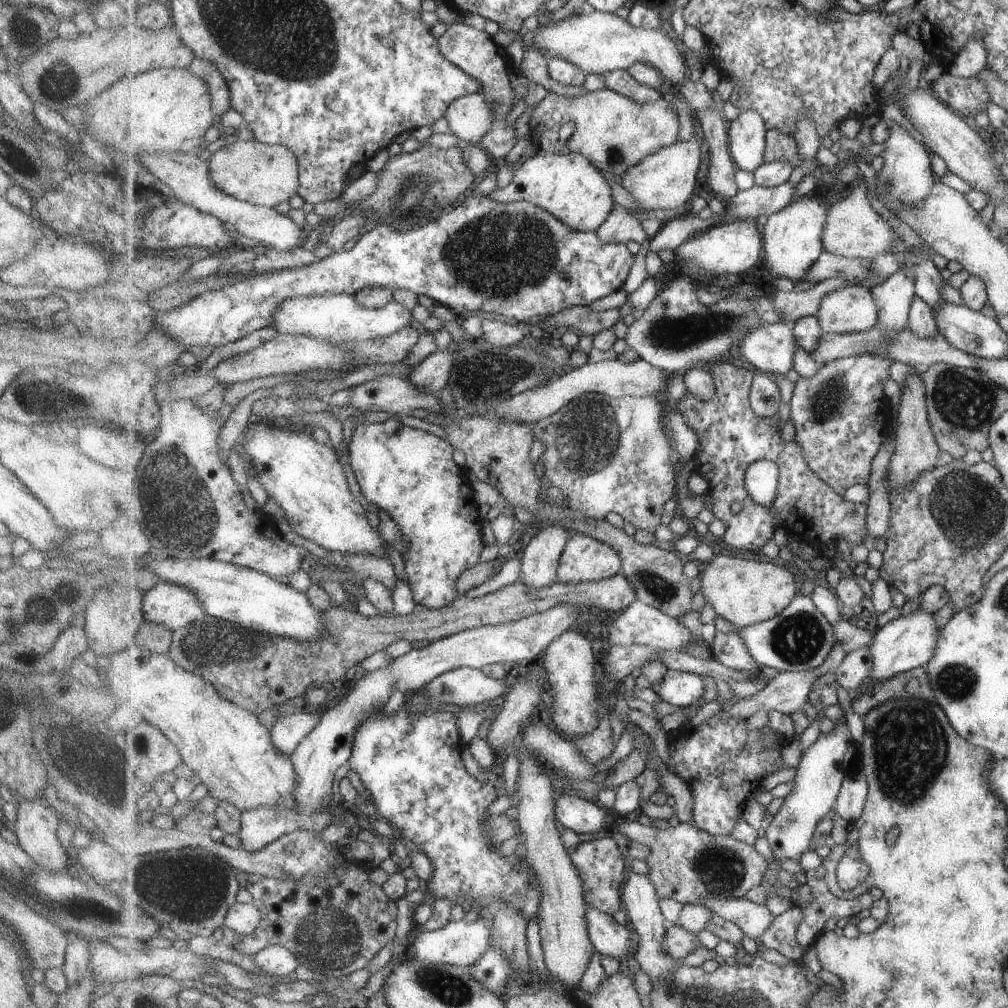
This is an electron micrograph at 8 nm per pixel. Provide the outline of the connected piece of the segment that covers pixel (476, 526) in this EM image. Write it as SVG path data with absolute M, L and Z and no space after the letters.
M393 419L381 423L357 425L354 428L353 438L351 438L351 442L349 442L347 446L348 453L351 454L351 456L349 456L351 468L353 468L353 472L355 472L356 480L360 485L360 490L366 503L375 510L385 510L405 537L405 541L407 542L405 548L407 548L407 551L402 558L403 568L407 575L409 588L411 588L411 592L413 592L413 596L415 597L415 602L431 610L443 610L450 607L454 604L454 601L457 601L458 597L461 596L459 590L457 590L457 580L459 580L459 576L479 564L481 552L483 552L483 548L486 545L482 538L481 530L484 520L479 516L479 502L478 499L475 498L474 488L466 477L466 468L457 465L457 462L453 460L453 454L455 454L456 448L446 439L439 438L439 436L435 436L435 434L429 434L429 432L420 429L405 426L401 421Z

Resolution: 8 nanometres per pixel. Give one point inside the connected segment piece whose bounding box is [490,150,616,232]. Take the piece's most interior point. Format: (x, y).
(571, 187)

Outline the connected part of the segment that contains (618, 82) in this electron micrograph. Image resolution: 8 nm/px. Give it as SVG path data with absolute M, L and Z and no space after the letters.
M626 70L605 72L601 76L607 87L623 96L627 96L627 98L635 99L635 102L647 104L648 102L657 102L662 97L657 89L640 83Z

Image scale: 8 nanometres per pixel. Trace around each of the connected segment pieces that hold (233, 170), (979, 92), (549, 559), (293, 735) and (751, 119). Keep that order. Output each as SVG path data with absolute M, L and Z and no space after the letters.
M226 140L211 156L211 178L229 196L254 205L274 207L298 194L300 168L298 158L287 146L256 141Z
M944 71L930 89L935 92L935 96L950 106L957 114L962 115L971 124L975 120L976 114L985 112L987 102L991 101L991 94L985 82L976 77L958 77Z
M552 523L539 526L537 534L526 540L522 547L520 575L529 588L541 590L558 581L562 554L573 535L563 525Z
M277 711L274 725L270 728L271 740L275 746L291 758L303 739L319 724L322 719L317 711L309 714L280 715Z
M755 110L740 111L740 115L730 122L730 151L739 169L754 173L760 166L766 163L766 136L767 124L763 116Z

